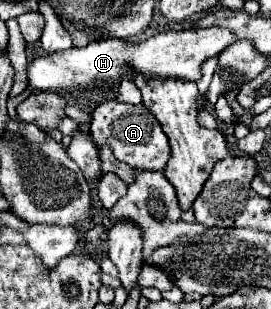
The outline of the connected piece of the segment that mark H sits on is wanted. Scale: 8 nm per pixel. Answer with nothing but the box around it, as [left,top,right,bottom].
[28,28,238,90]

